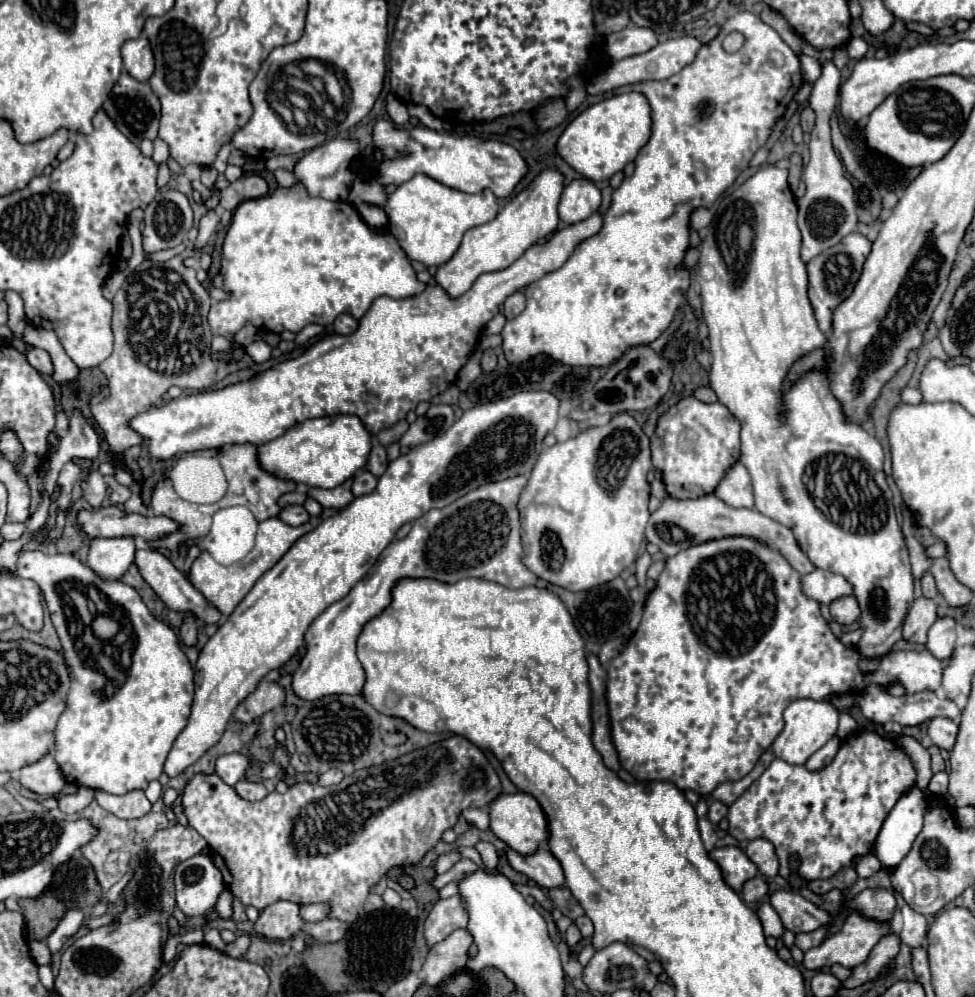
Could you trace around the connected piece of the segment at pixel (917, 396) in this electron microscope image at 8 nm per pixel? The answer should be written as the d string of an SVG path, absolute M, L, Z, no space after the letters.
M904 387L900 391L900 397L902 397L904 403L912 403L912 405L916 405L916 403L922 401L922 393L918 389L914 389L914 387Z

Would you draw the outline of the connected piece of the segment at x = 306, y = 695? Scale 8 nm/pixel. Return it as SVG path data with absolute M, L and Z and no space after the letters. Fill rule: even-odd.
M508 477L506 481L480 485L466 493L466 497L458 497L458 501L442 509L430 509L416 519L410 533L404 539L394 539L344 599L332 603L312 621L304 635L306 655L292 681L294 693L306 701L326 695L362 695L364 669L356 655L356 641L362 627L390 605L392 589L400 579L426 577L442 583L456 583L466 577L478 577L510 589L534 585L538 577L520 561L522 545L516 503L524 485L526 477ZM500 507L504 511L502 519Z

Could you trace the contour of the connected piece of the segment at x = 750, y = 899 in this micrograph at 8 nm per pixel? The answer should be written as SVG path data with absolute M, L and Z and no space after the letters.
M758 875L758 877L750 879L750 881L746 881L746 885L742 889L742 899L746 903L758 903L762 897L766 897L766 893L768 893L766 881Z

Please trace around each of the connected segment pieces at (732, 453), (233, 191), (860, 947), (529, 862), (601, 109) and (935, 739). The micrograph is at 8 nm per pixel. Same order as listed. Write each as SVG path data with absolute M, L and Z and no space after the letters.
M686 397L668 409L658 421L656 437L652 439L652 463L664 475L664 485L674 499L698 499L712 493L724 473L740 457L740 421L722 403L702 403L696 397Z
M250 175L250 177L240 177L238 181L230 183L226 189L220 191L220 205L228 211L234 211L242 201L256 199L268 195L268 185L262 177Z
M850 913L850 917L846 917L842 927L834 935L830 935L822 945L818 945L818 947L804 953L802 965L809 970L820 970L823 967L831 967L836 963L852 969L866 961L868 954L882 939L882 935L886 935L886 933L888 933L886 923L870 921L870 919L864 919L858 913Z
M538 845L536 853L532 855L520 855L512 849L508 849L508 861L512 869L524 873L528 879L536 881L540 887L562 887L564 885L564 873L560 863L554 859L554 855L548 851L548 845Z
M630 91L604 99L582 111L562 133L556 147L558 153L590 181L606 181L636 159L652 133L650 103L642 93Z
M936 717L930 721L928 725L928 739L940 747L940 749L952 749L954 747L954 737L958 733L958 725L956 721L952 719L942 719L942 717Z

